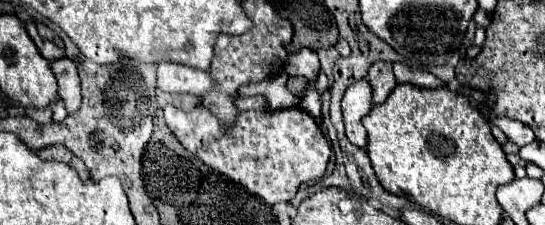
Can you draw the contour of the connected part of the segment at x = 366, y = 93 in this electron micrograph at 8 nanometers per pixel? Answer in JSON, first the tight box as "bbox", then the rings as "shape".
{"bbox":[343,80,373,150],"shape":[[[361,80],[349,86],[349,90],[343,96],[343,122],[345,122],[345,132],[349,142],[361,150],[367,148],[367,132],[361,124],[361,118],[367,116],[371,108],[373,102],[371,102],[369,82]]]}

